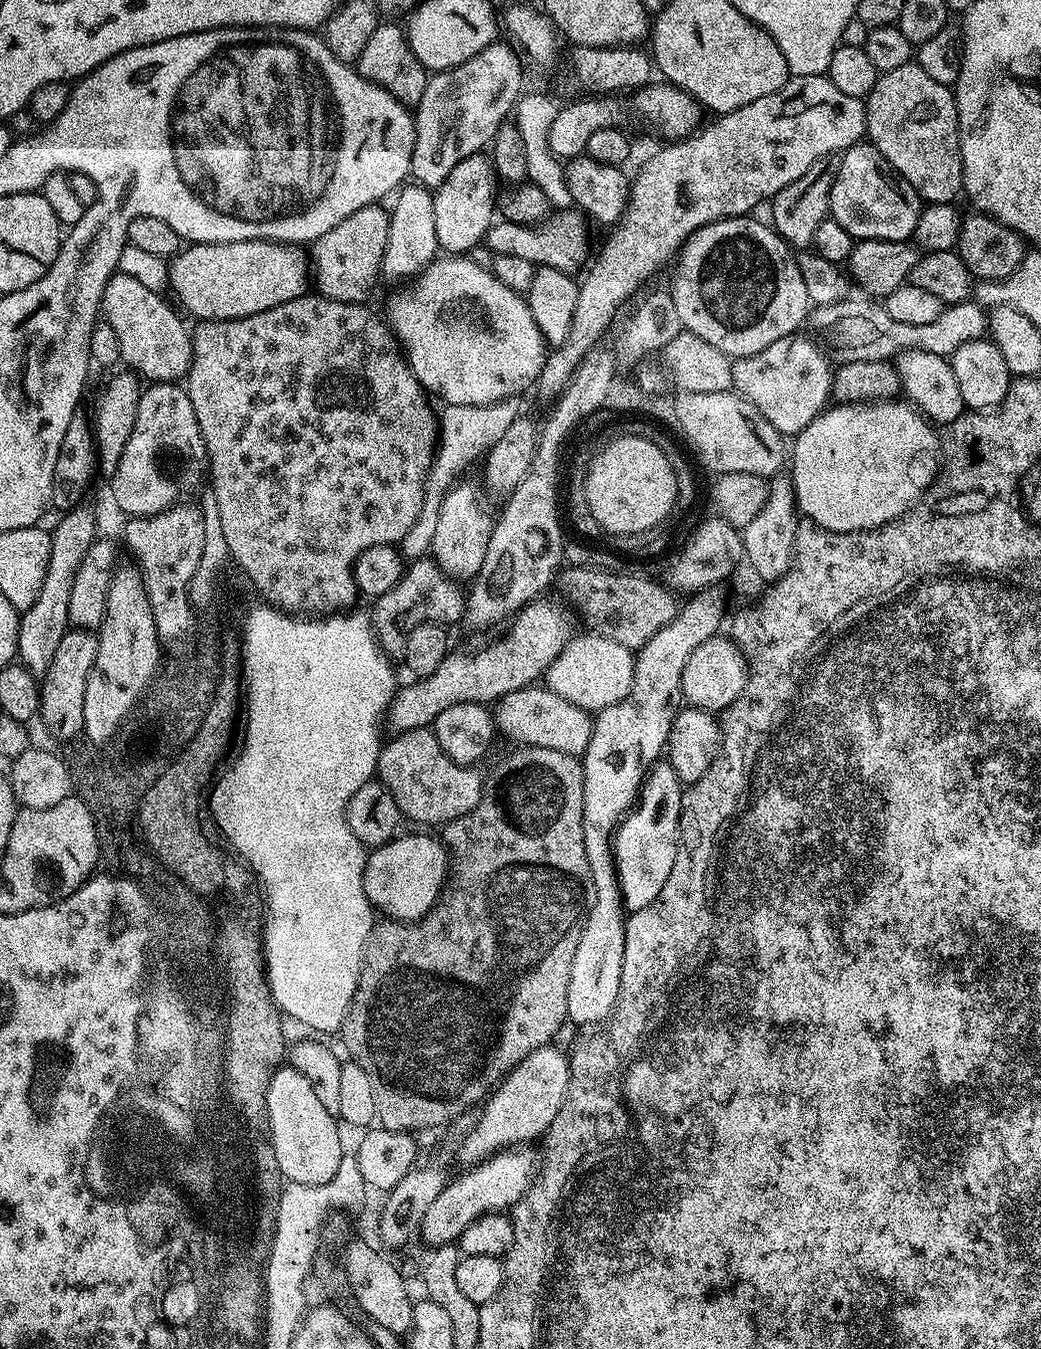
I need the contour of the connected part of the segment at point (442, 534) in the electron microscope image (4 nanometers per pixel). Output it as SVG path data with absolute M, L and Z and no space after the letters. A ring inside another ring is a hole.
M463 483L453 484L451 490L442 498L430 556L453 580L471 582L482 570L482 562L486 562L486 546L490 546L494 516L493 513L488 513L488 504L484 501L485 489L481 485L480 489L476 484Z

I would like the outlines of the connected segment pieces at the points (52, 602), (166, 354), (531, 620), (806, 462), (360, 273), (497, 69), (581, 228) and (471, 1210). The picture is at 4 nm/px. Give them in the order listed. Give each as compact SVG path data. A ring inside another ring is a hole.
M81 502L74 508L67 509L64 516L51 529L50 562L46 562L46 578L42 578L42 590L38 590L38 598L34 598L34 606L23 609L18 630L18 646L16 655L30 674L42 678L46 670L50 670L50 662L58 650L58 642L62 642L68 623L70 610L70 589L74 586L74 574L82 558L86 558L86 550L90 550L93 540L97 539L96 512Z
M117 271L106 282L104 302L102 305L103 319L114 330L118 338L120 364L148 382L180 382L187 377L188 368L192 364L192 337L189 325L184 325L179 316L164 302L163 295L154 289L148 289L136 278Z
M548 598L531 600L515 616L511 617L510 623L507 625L507 627L509 626L508 633L505 636L500 636L497 640L492 640L489 644L474 649L473 652L449 651L448 656L442 658L442 666L438 666L438 670L434 670L434 674L413 679L411 681L413 684L408 684L405 688L403 685L392 697L388 707L386 713L387 731L389 728L389 733L395 734L406 730L427 728L438 718L438 714L442 714L442 710L446 710L446 706L454 706L455 704L492 706L497 700L501 700L503 696L514 690L533 687L539 681L536 679L539 676L541 679L547 673L550 662L554 662L554 658L562 652L574 635L572 620L568 617L569 609L563 603L560 605L556 600L544 599Z
M904 398L869 400L862 404L837 403L835 406L829 406L820 413L818 418L814 418L814 422L810 422L810 426L806 426L806 430L802 430L794 437L794 444L796 444L796 457L793 460L791 457L790 475L796 491L797 509L803 515L805 512L808 515L805 517L811 523L816 524L819 528L825 528L827 532L869 532L872 528L880 528L884 524L898 519L921 499L921 497L919 498L920 495L923 497L927 493L942 467L942 440L937 429L933 427L928 417L915 404Z
M380 204L354 210L350 218L342 218L334 230L322 234L310 245L310 276L319 295L334 302L359 304L367 301L376 278L381 277L382 254L386 250L388 212Z
M500 43L486 46L456 68L429 75L426 91L414 105L416 137L410 158L411 179L423 188L435 190L442 186L462 158L483 153L494 134L513 115L525 87L525 65L521 53L511 43Z
M556 210L549 215L547 220L540 221L533 226L531 224L515 224L503 218L497 219L492 227L488 229L486 245L488 244L489 253L492 254L514 254L518 258L526 258L526 262L535 264L541 268L557 268L560 272L571 273L572 268L576 268L588 256L588 227L589 221L583 212L579 210Z
M513 1146L495 1152L480 1163L465 1167L461 1176L453 1175L445 1184L442 1194L434 1198L430 1210L420 1223L419 1239L425 1240L428 1248L459 1241L462 1230L470 1226L479 1216L491 1212L504 1212L511 1209L527 1194L529 1186L536 1179L538 1171L538 1152L532 1146Z

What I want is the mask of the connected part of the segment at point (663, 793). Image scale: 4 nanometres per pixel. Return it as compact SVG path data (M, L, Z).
M657 762L648 770L640 785L636 803L632 805L627 816L616 826L612 837L612 859L616 861L616 883L620 887L620 899L629 913L642 910L662 894L662 886L666 886L666 878L670 878L670 870L674 870L676 846L680 843L680 811L685 785L674 774L674 766L667 762Z

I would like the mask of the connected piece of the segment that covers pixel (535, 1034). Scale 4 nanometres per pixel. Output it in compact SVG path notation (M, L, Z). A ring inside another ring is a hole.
M527 746L515 750L517 752L502 757L493 766L492 773L487 773L484 793L480 795L478 806L462 814L462 818L454 818L443 825L442 843L448 849L448 879L444 881L444 888L435 906L415 922L381 919L381 924L379 921L373 927L364 944L358 986L344 1019L342 1037L345 1050L352 1055L349 1056L351 1063L362 1066L370 1078L370 1086L374 1086L374 1106L379 1127L391 1132L416 1134L419 1128L451 1125L456 1117L469 1111L473 1107L472 1103L476 1099L479 1101L515 1064L522 1062L526 1054L553 1043L560 1027L568 1020L566 990L570 982L570 964L574 962L574 950L578 950L578 938L582 938L588 909L596 894L590 862L586 862L584 841L584 766L581 757L562 754L562 750Z

